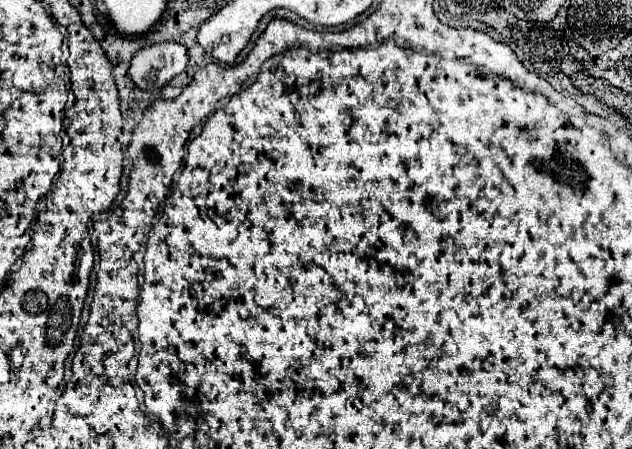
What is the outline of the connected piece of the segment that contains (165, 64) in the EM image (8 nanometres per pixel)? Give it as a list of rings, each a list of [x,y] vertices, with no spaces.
[[[176,42],[152,44],[136,52],[130,64],[130,76],[138,88],[146,92],[160,92],[174,76],[188,66],[188,50]]]

